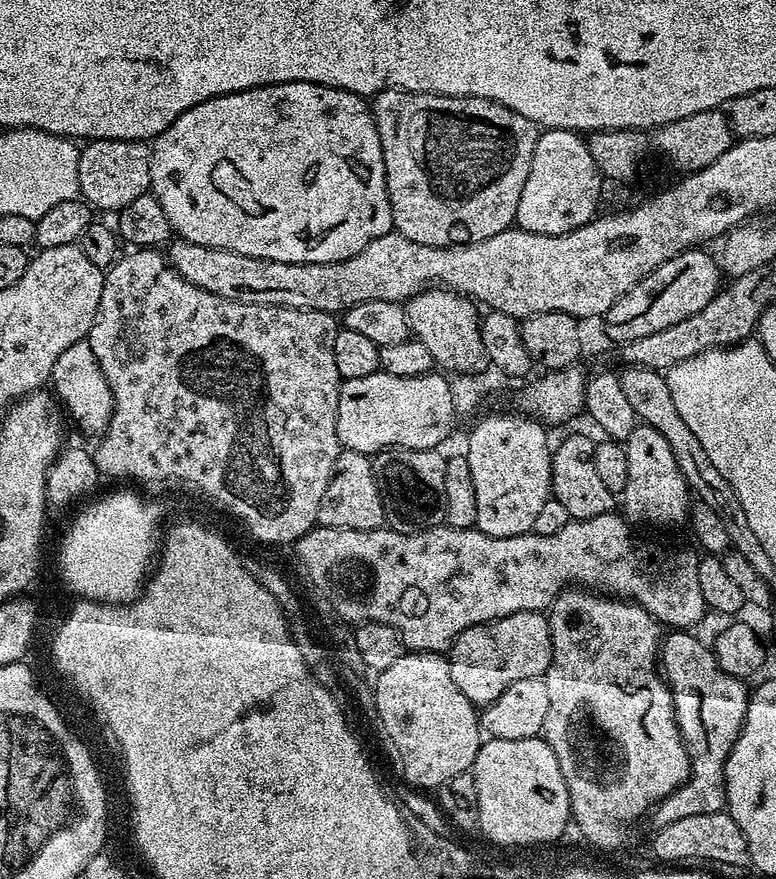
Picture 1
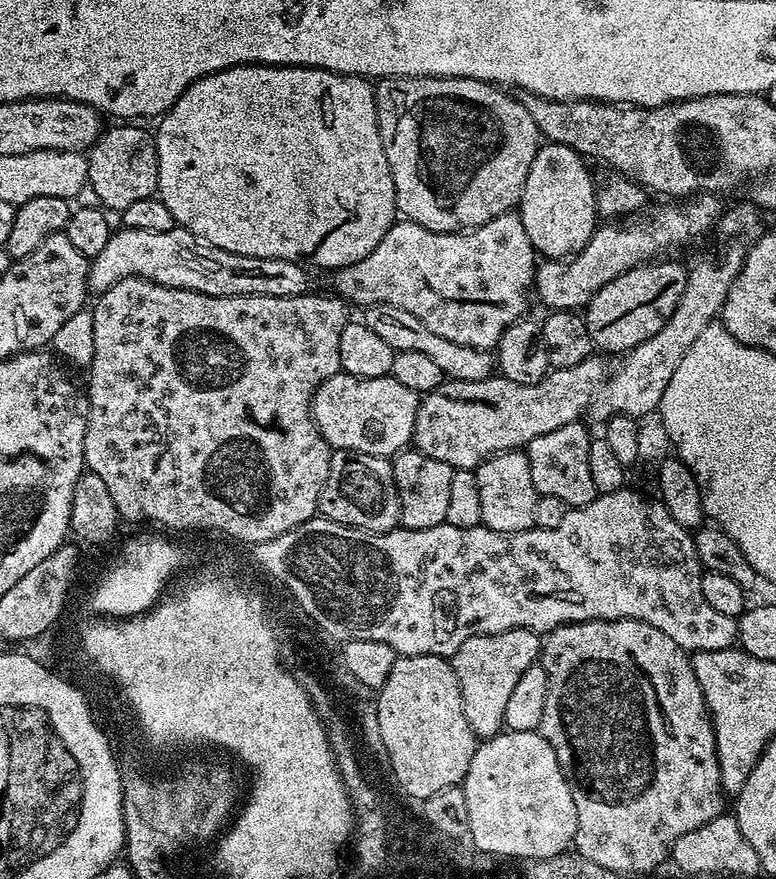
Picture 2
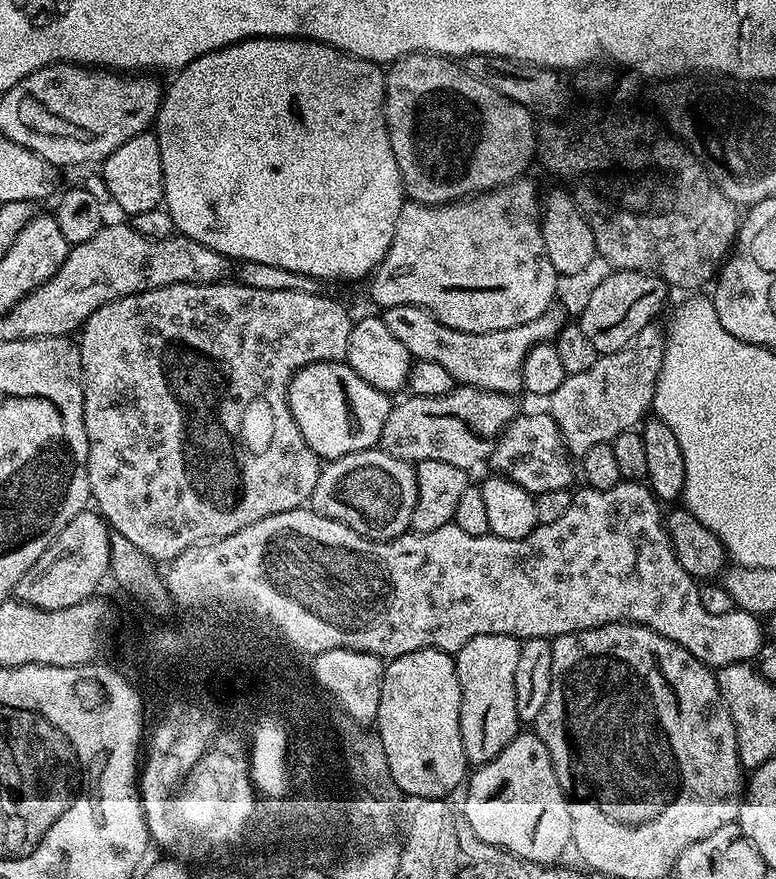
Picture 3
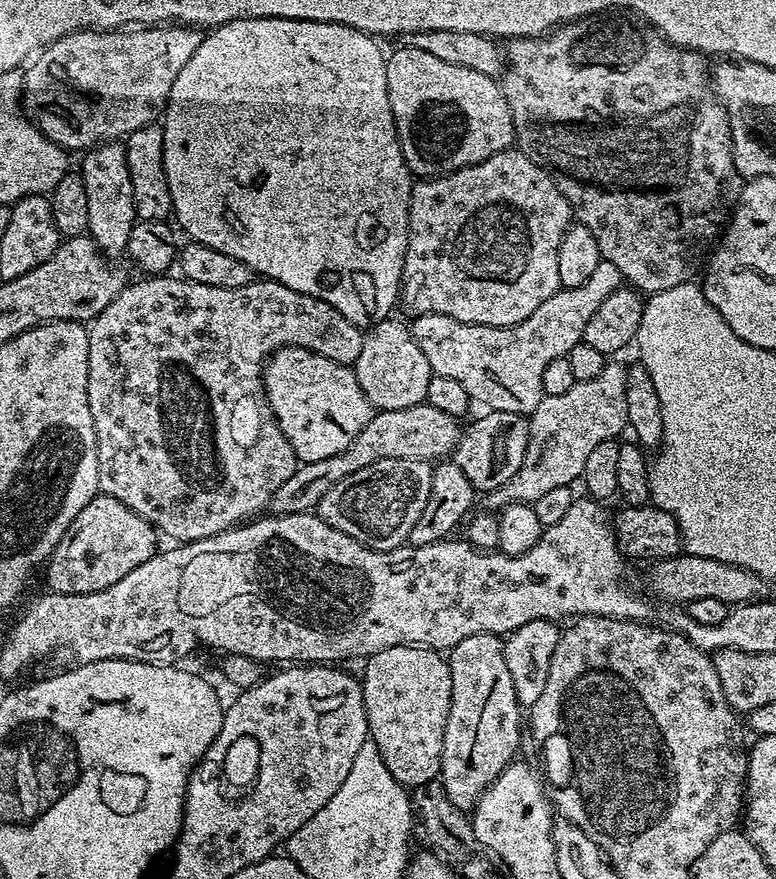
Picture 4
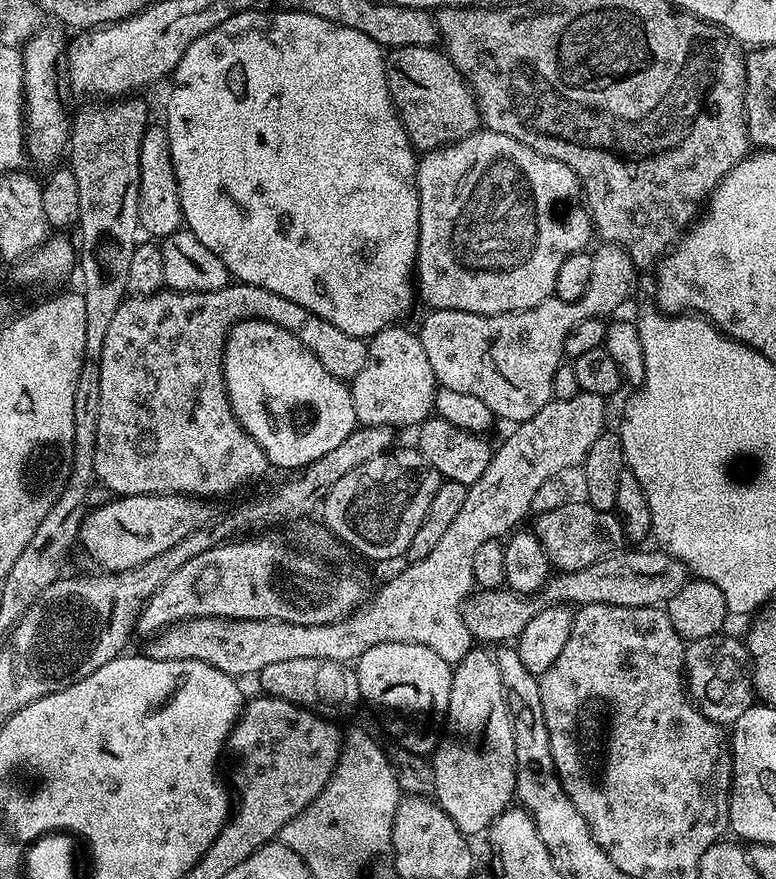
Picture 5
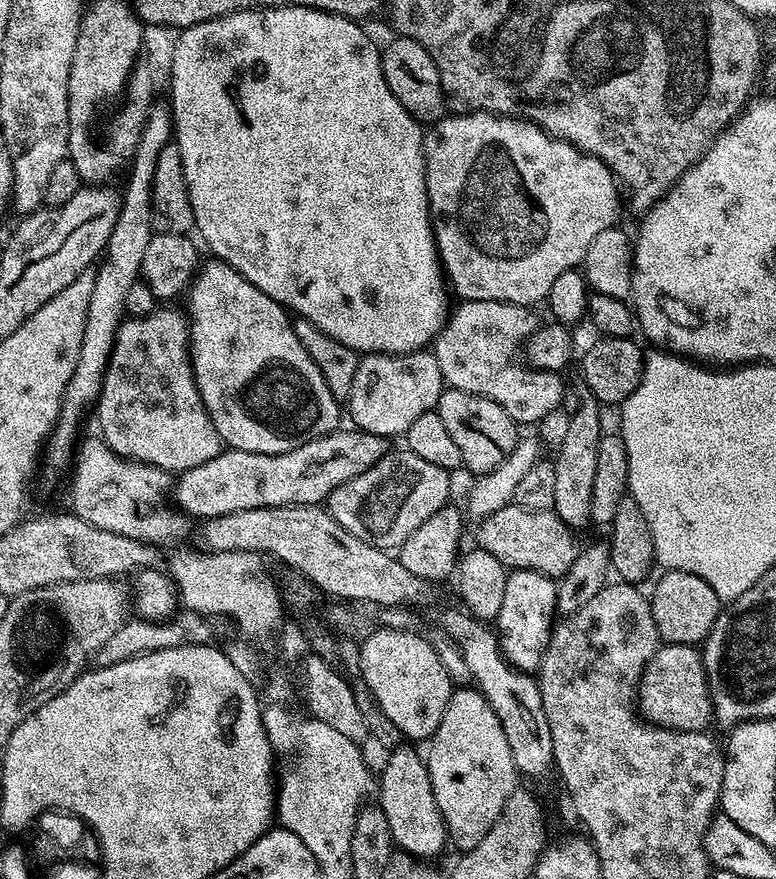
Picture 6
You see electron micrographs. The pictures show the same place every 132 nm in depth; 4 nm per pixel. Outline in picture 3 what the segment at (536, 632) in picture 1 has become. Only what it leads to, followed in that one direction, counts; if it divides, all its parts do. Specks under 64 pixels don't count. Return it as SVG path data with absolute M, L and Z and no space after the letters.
M482 634L470 638L466 646L455 653L456 673L462 690L462 706L460 707L460 729L462 730L462 746L466 752L469 765L479 766L490 762L507 744L518 735L522 721L518 718L518 710L514 702L514 670L518 670L518 654L521 641L506 634Z

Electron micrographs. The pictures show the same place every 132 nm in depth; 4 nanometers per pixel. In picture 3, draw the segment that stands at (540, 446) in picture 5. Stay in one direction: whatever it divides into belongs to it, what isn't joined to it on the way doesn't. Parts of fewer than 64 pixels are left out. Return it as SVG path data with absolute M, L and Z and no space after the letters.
M656 322L647 324L622 350L597 355L590 370L582 370L582 374L567 376L562 386L554 390L546 408L552 413L554 422L560 428L560 435L564 437L564 446L573 457L583 458L586 450L590 450L590 446L609 443L618 434L633 431L645 419L646 413L652 406L658 370L662 366L664 357L665 333L661 325L660 328L658 325L659 323Z

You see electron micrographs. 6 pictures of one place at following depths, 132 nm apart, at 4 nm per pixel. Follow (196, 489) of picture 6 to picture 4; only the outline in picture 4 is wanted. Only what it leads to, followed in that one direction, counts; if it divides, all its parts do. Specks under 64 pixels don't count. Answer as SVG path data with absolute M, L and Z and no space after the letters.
M97 494L78 510L78 518L70 522L66 534L62 534L58 546L48 557L43 569L47 591L73 596L106 590L106 586L114 586L118 578L126 578L134 566L142 566L142 562L156 555L156 539L158 533L146 518L122 506L118 498Z

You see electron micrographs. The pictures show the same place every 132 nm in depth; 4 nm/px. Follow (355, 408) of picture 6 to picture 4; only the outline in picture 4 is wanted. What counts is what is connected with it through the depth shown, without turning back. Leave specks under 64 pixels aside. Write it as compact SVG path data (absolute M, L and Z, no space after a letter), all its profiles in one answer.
M396 319L379 320L364 332L362 351L354 365L362 394L366 394L373 409L382 412L406 410L406 406L425 403L426 386L430 386L430 378L434 375L430 362L426 362L426 354L422 354L418 342L414 342L411 327Z

